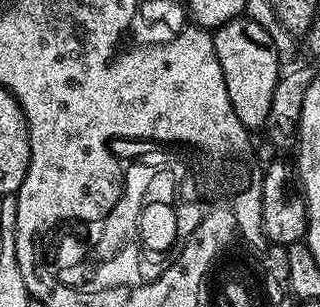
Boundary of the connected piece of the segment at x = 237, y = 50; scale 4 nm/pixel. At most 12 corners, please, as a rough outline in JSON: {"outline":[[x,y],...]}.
{"outline":[[239,17],[213,32],[228,101],[265,128],[280,78],[272,37]]}

